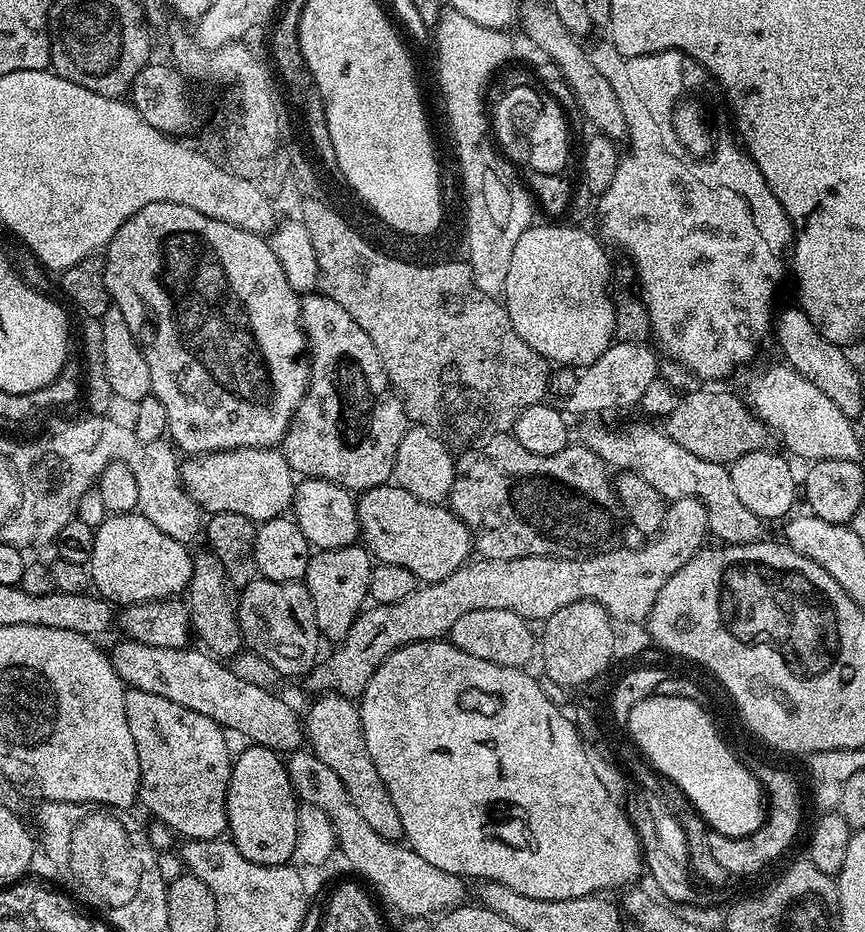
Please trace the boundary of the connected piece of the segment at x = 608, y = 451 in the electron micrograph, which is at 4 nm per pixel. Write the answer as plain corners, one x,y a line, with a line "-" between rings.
632,424
628,432
623,432
620,428
592,428
582,436
582,440
590,450
594,450
594,454
598,454
598,458
604,460
609,469
627,470
638,474
638,478
646,478
646,482
650,482
650,486
654,486
654,490
658,490
658,494
663,496
665,501
681,500
687,496
698,498
708,511
708,531
713,537
716,535
720,539
717,541
724,544
752,544
765,535
765,521
750,514
750,509
738,499
734,482
730,482
728,468
718,462
706,462
706,458
698,458
698,454
690,454
690,450
678,446
678,442
674,442
674,438
670,438
667,431
660,429
659,432
648,424

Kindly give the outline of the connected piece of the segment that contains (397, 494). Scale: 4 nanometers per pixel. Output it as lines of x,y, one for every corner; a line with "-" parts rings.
395,483
359,493
356,513
363,547
379,563
406,566
424,584
450,578
473,555
472,532
453,514
451,507
422,502

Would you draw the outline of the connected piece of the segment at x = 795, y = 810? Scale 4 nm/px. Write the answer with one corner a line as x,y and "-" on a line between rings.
773,766
772,768
764,768
764,784
762,785
763,791
766,793
766,815
764,818
764,821
762,822
762,826
758,830
754,830
750,833
750,836
752,840
746,839
745,836
740,836
740,844
728,844
728,841
731,839
727,838
727,840
720,840
722,834
720,832
714,832
709,831
707,833
708,835
708,852
710,855
712,855
712,860
714,863
717,864
718,867
721,868
724,872
729,872
732,876
756,876
759,874
760,871
763,870
763,868
768,868
771,866
772,863
775,862
776,859
779,858
780,855
783,854
784,851
787,850
788,847
791,846
792,843
796,840
796,835
800,832
800,823
804,820
804,800
802,797
800,797
800,784
797,780
797,777
793,775
793,773
790,771
788,775
786,776
780,776
780,766

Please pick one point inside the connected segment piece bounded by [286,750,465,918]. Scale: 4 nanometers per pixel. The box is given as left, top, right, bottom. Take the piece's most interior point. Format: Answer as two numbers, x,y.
406,881

